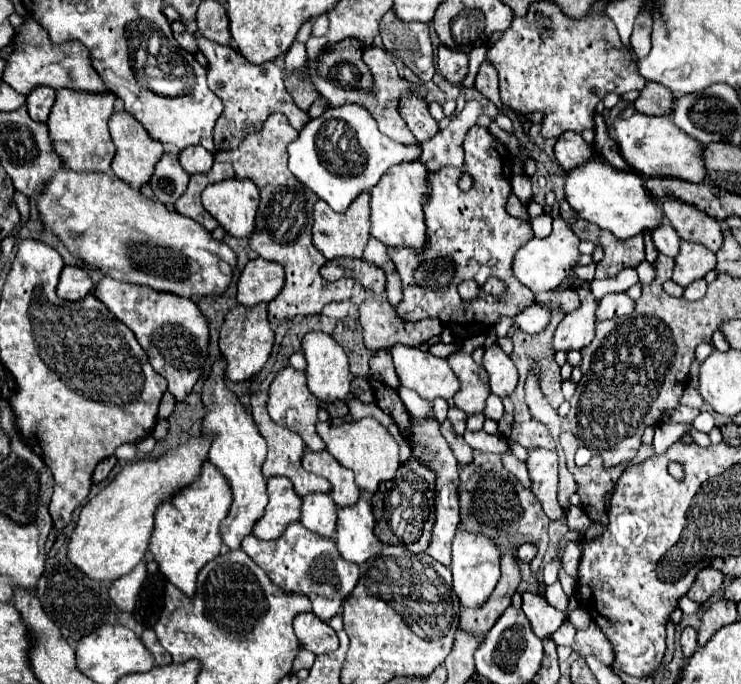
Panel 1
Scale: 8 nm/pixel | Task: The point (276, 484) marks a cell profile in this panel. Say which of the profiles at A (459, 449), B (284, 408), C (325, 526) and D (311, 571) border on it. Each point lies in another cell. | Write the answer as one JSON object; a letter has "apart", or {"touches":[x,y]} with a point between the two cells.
{"A":"apart","B":"apart","C":{"touches":[300,509]},"D":{"touches":[275,538]}}

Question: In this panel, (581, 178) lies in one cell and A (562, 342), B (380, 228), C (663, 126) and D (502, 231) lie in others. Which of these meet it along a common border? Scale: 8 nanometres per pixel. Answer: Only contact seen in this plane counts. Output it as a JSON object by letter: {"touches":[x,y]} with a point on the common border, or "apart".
{"A":"apart","B":"apart","C":{"touches":[637,172]},"D":"apart"}

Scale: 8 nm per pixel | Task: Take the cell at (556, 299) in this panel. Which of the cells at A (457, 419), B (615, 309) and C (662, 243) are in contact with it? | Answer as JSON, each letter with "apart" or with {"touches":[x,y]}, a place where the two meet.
{"A":"apart","B":"apart","C":"apart"}

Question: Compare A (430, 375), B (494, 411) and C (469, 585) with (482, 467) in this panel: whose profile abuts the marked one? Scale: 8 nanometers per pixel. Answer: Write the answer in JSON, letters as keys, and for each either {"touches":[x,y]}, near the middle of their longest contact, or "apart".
{"A":"apart","B":"apart","C":{"touches":[484,536]}}

